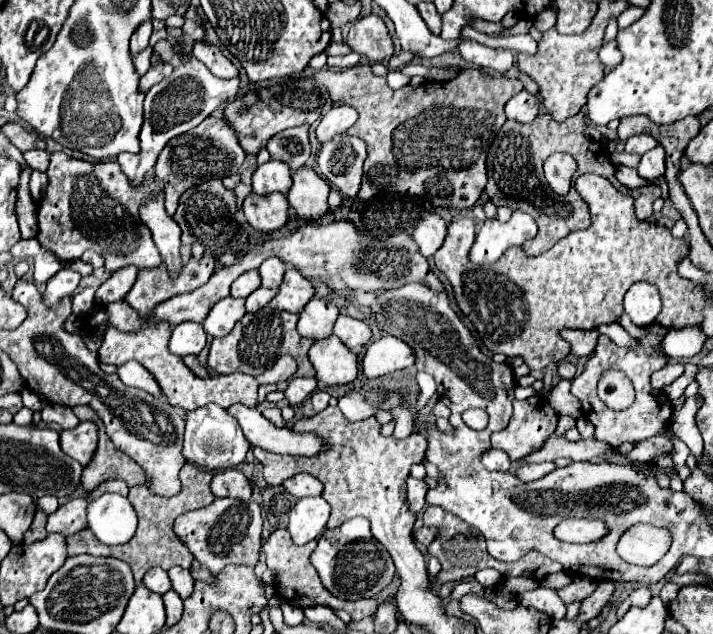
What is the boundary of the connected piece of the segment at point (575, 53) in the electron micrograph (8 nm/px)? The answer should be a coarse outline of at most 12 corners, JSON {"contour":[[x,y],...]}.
{"contour":[[600,1],[582,35],[550,29],[518,69],[536,81],[546,111],[564,121],[602,81],[598,59],[612,17]]}

